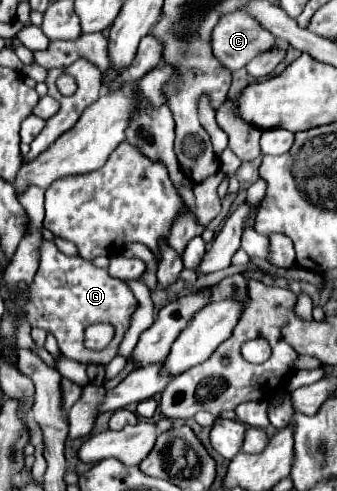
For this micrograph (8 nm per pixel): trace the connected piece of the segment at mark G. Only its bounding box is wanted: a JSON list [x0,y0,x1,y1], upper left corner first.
[21,239,137,365]

